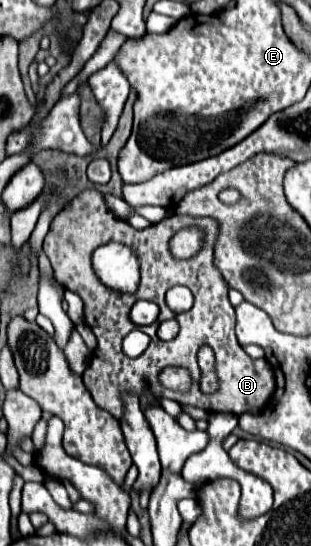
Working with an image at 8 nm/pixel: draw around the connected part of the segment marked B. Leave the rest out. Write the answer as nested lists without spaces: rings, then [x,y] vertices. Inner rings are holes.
[[[85,189],[81,195],[77,195],[67,209],[63,209],[51,223],[51,229],[45,237],[43,251],[47,253],[55,279],[59,285],[65,289],[77,293],[83,303],[85,303],[85,323],[91,327],[91,331],[97,337],[97,347],[93,351],[93,357],[89,361],[89,367],[83,373],[85,387],[89,389],[93,401],[115,415],[117,419],[123,413],[123,401],[121,395],[127,391],[135,391],[137,395],[143,393],[143,389],[149,389],[149,395],[153,399],[157,397],[169,397],[177,403],[189,403],[195,407],[201,407],[205,411],[227,411],[227,413],[245,413],[247,409],[263,409],[267,401],[271,399],[275,391],[275,377],[271,373],[271,367],[265,363],[265,359],[251,359],[243,347],[237,343],[235,337],[235,309],[229,305],[227,299],[227,283],[223,277],[219,277],[219,271],[213,265],[213,245],[217,241],[217,223],[211,217],[179,217],[179,215],[169,215],[159,223],[149,225],[147,229],[133,229],[127,221],[119,219],[113,215],[113,211],[107,207],[103,193],[97,189]],[[187,227],[195,227],[203,233],[203,245],[197,255],[189,259],[177,259],[169,251],[169,241],[171,237]],[[101,243],[125,243],[131,247],[139,259],[139,269],[141,269],[141,281],[135,293],[121,293],[115,289],[105,287],[97,275],[93,273],[91,267],[91,255]],[[175,285],[185,285],[191,289],[195,301],[193,307],[185,313],[173,313],[167,303],[165,303],[165,293],[167,289]],[[139,299],[147,299],[159,305],[159,317],[155,323],[147,327],[139,327],[131,323],[129,311],[133,303]],[[165,319],[177,319],[179,323],[179,333],[171,341],[161,341],[157,337],[157,327]],[[139,329],[151,337],[149,347],[145,349],[143,355],[137,359],[127,357],[121,351],[121,341],[123,337]],[[201,345],[207,345],[215,351],[215,369],[219,377],[219,389],[213,395],[203,395],[199,391],[199,365],[197,365],[197,351]],[[165,367],[183,367],[191,371],[191,389],[187,393],[177,393],[171,389],[165,389],[159,383],[159,373]]]

